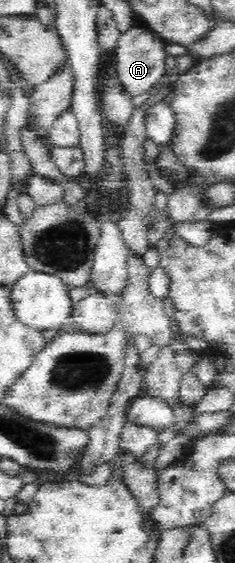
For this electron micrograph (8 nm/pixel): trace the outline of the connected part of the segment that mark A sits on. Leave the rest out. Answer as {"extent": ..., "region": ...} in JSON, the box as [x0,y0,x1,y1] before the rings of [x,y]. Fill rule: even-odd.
{"extent":[115,26,165,97],"region":[[[133,26],[123,32],[115,49],[117,81],[121,83],[123,92],[133,97],[147,93],[155,84],[162,83],[165,80],[165,57],[164,44],[147,28]]]}

